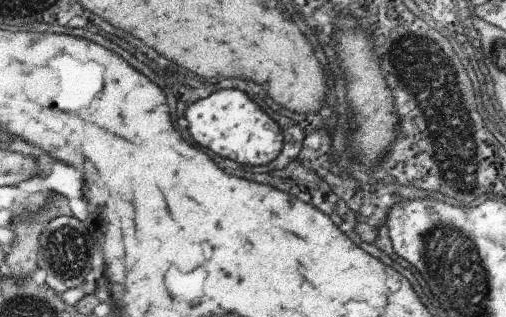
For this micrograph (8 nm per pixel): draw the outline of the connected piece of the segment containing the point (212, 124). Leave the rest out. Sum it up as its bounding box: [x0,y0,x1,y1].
[187,90,284,167]

